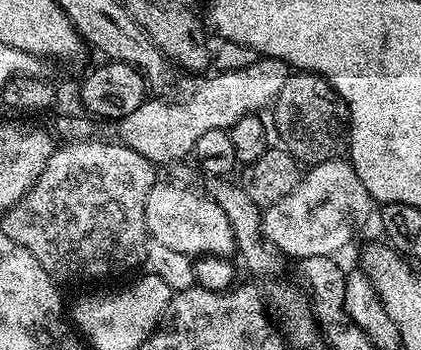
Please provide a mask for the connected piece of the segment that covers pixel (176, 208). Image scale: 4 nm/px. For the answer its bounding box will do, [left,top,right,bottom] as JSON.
[145,181,237,256]

